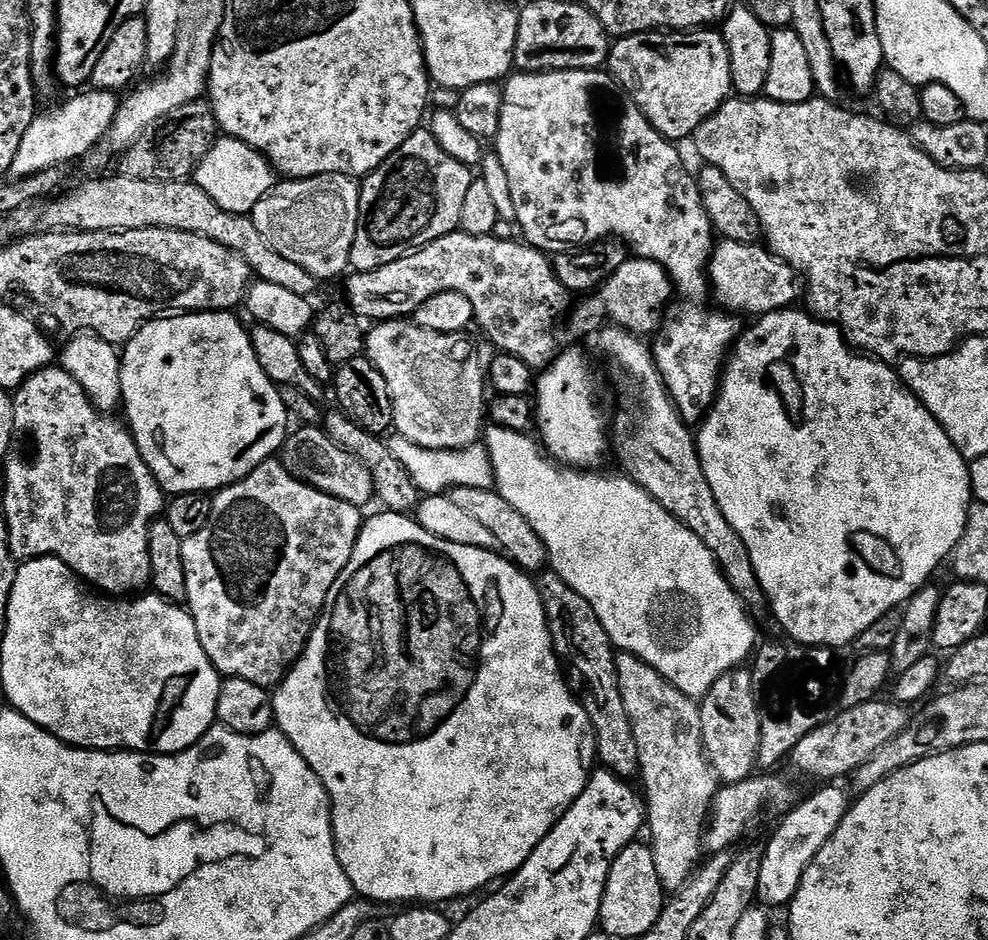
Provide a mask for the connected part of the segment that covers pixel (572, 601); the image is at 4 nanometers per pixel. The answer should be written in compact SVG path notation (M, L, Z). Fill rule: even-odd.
M541 571L538 587L548 615L552 644L556 647L556 654L572 691L576 693L577 700L592 723L596 735L596 759L621 780L635 781L640 775L638 742L634 738L630 714L626 714L626 702L622 702L616 669L617 653L612 647L612 640L606 634L602 622L598 622L594 606L590 606L590 602L586 602L582 594L570 590L570 586L566 586L566 582L562 582L562 578L555 572Z

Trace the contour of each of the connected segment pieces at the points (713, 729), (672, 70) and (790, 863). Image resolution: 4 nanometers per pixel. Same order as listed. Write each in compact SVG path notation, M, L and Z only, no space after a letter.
M741 666L733 672L722 674L722 678L718 678L714 686L710 686L708 695L699 701L704 753L716 771L717 781L724 784L737 784L747 780L757 767L756 759L762 734L762 707L756 701L756 696L758 689L752 681L752 673L747 667Z
M657 30L621 36L611 45L606 68L610 76L612 71L613 78L624 87L627 99L638 106L652 129L673 142L695 137L702 122L710 119L733 95L730 50L726 50L723 35L716 30Z
M836 784L819 787L822 789L805 802L803 799L797 803L796 807L779 821L780 826L764 848L762 871L756 891L757 901L763 907L782 908L791 903L806 870L841 824L850 807L850 799L848 800L845 792L838 787L840 786Z

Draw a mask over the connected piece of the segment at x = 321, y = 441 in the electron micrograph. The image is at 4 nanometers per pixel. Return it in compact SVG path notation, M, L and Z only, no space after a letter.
M300 426L297 429L285 440L282 449L282 463L294 478L334 498L342 498L342 502L350 502L359 509L363 509L364 504L373 503L376 494L374 482L370 470L366 470L361 460L340 449L323 427Z

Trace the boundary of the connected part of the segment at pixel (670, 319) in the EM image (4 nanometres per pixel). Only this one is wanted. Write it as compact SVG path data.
M680 304L674 308L665 315L650 347L678 414L685 424L696 426L707 416L718 395L726 357L741 334L742 324L724 310L711 312L696 304Z

